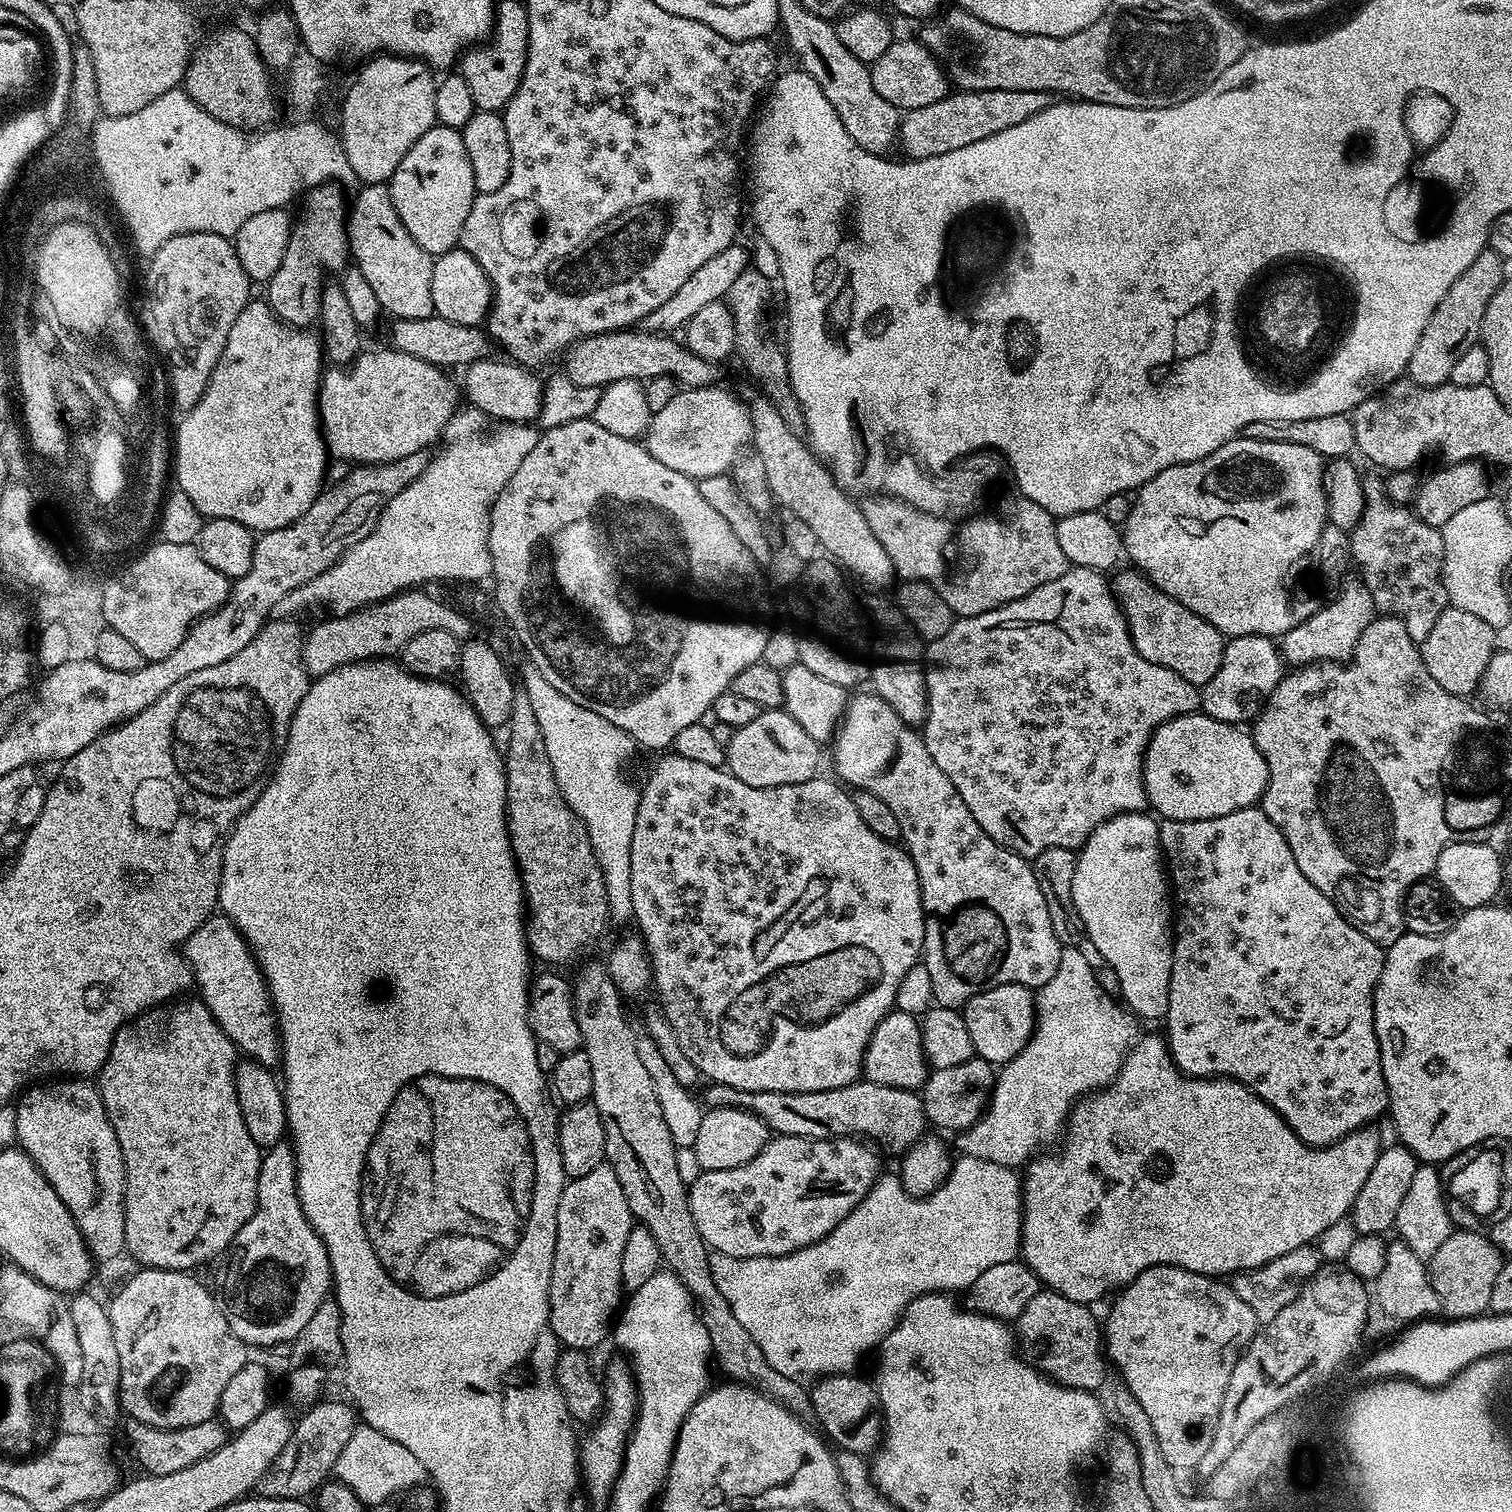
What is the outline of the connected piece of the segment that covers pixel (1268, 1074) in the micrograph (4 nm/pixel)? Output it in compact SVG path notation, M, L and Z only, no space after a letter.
M1253 806L1222 814L1222 818L1205 820L1159 821L1160 851L1164 853L1170 888L1174 893L1174 939L1172 942L1172 973L1170 974L1170 1006L1166 1017L1166 1039L1172 1051L1172 1061L1180 1071L1197 1078L1227 1078L1246 1085L1260 1096L1288 1123L1290 1130L1310 1147L1325 1148L1351 1132L1379 1121L1388 1112L1388 1091L1382 1074L1378 1038L1374 1030L1372 994L1382 974L1385 949L1362 934L1336 908L1336 904L1294 862L1286 838L1266 818L1263 807Z

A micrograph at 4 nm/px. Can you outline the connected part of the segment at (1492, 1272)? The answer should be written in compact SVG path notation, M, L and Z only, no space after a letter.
M1454 1230L1436 1253L1427 1261L1428 1279L1440 1299L1440 1310L1445 1317L1465 1320L1485 1315L1490 1309L1490 1294L1502 1270L1505 1257L1487 1235L1473 1230Z

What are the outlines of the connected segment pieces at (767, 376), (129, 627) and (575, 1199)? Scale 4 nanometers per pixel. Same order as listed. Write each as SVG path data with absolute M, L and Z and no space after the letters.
M753 268L743 271L737 281L730 286L726 303L733 314L735 322L735 346L733 353L745 372L757 382L759 393L764 395L774 406L782 420L786 422L790 432L802 436L806 434L805 416L801 412L801 404L793 393L789 381L789 366L787 353L783 347L766 340L764 334L764 310L770 298L772 282Z
M157 542L148 548L129 568L121 570L117 576L103 581L104 597L102 610L105 612L107 627L112 628L127 639L143 654L145 661L166 658L172 650L178 650L178 644L186 638L186 634L197 620L223 607L228 601L230 581L227 576L218 574L212 566L206 566L206 560L191 544L166 544Z
M605 1162L590 1170L590 1174L573 1176L567 1181L562 1190L562 1198L558 1202L558 1226L556 1227L556 1245L554 1246L554 1262L552 1263L552 1277L550 1278L550 1322L556 1335L556 1339L568 1350L589 1350L596 1348L604 1339L609 1339L614 1328L614 1321L618 1316L618 1309L622 1304L620 1292L622 1293L622 1252L626 1249L626 1240L634 1225L634 1217L626 1194L622 1190L622 1182L618 1182L618 1174L614 1174L611 1164Z

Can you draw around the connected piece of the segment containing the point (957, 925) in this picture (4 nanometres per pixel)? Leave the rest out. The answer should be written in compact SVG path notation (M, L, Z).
M867 691L861 696L853 695L849 699L844 719L841 720L834 743L831 745L831 747L833 746L832 764L836 767L837 774L835 773L835 775L849 789L863 789L863 791L882 798L882 802L886 802L886 806L890 806L890 810L894 810L894 818L898 818L902 844L916 867L920 883L920 897L924 903L922 962L926 966L926 970L930 970L930 982L934 986L933 1001L942 1008L959 1009L970 998L974 998L974 994L982 994L994 986L1021 984L1027 988L1039 990L1046 982L1050 982L1050 978L1054 978L1054 970L1058 970L1062 945L1060 939L1054 934L1054 926L1050 926L1050 910L1046 910L1046 898L1042 898L1042 886L1038 886L1038 878L1034 874L1031 863L1025 857L1019 856L1017 852L1011 852L1006 846L994 842L994 838L990 838L990 834L986 834L986 830L982 830L982 826L978 826L978 822L974 822L974 814L970 814L970 810L966 810L966 802L962 802L958 790L954 790L954 782L950 782L950 778L946 778L946 774L942 774L941 768L934 763L934 758L930 758L930 750L926 750L923 735L913 725L904 722L898 714L894 714L894 710L890 710L888 703L881 696L876 695L875 691Z

